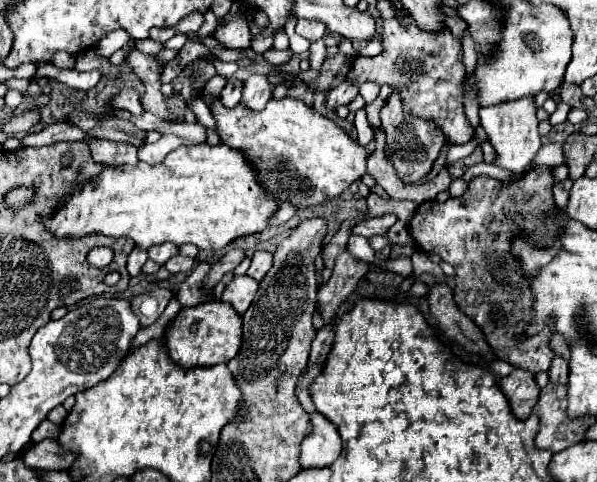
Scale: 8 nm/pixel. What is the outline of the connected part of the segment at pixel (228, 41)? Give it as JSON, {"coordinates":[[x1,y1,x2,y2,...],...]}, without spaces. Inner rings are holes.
{"coordinates":[[228,17,226,25,218,27,214,37,228,49,244,49,252,41,252,35,248,31,248,21,244,17]]}

